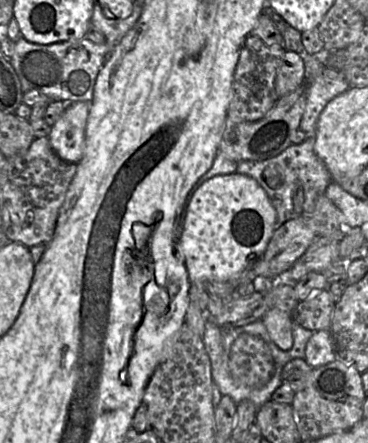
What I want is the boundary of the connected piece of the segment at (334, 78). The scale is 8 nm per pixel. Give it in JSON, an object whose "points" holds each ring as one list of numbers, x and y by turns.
{"points":[[322,49,311,55,305,50,298,53,304,62,306,103,299,129,307,135,315,134,317,121,326,105,350,86,342,71,327,68,325,61,330,52]]}

